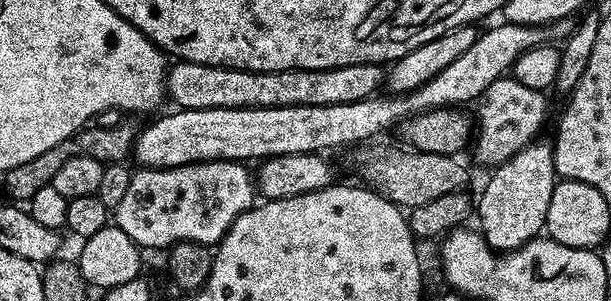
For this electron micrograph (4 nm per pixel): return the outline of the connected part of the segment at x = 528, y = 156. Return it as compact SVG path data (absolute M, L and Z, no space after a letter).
M536 139L517 151L505 163L494 166L490 170L491 178L483 189L483 194L477 197L477 217L479 213L478 232L482 233L490 249L501 253L510 253L512 249L520 249L525 243L534 241L544 232L549 215L549 199L553 199L553 191L557 174L555 171L555 150L543 139Z

